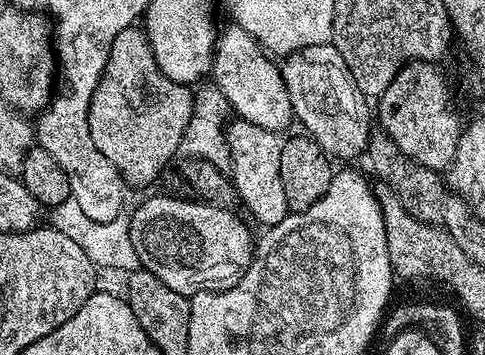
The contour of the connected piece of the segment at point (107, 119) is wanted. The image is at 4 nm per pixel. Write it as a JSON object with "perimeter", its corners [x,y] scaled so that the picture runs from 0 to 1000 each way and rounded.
{"perimeter":[[[274,68],[243,90],[243,101],[235,101],[235,124],[223,138],[223,166],[194,248],[181,307],[186,383],[194,392],[202,428],[210,428],[210,439],[219,439],[219,451],[227,451],[235,473],[243,473],[247,499],[266,527],[305,524],[344,473],[346,454],[363,431],[373,431],[379,375],[392,349],[402,290],[398,245],[340,214],[334,192],[326,192],[326,169],[303,96],[287,70]]]}

